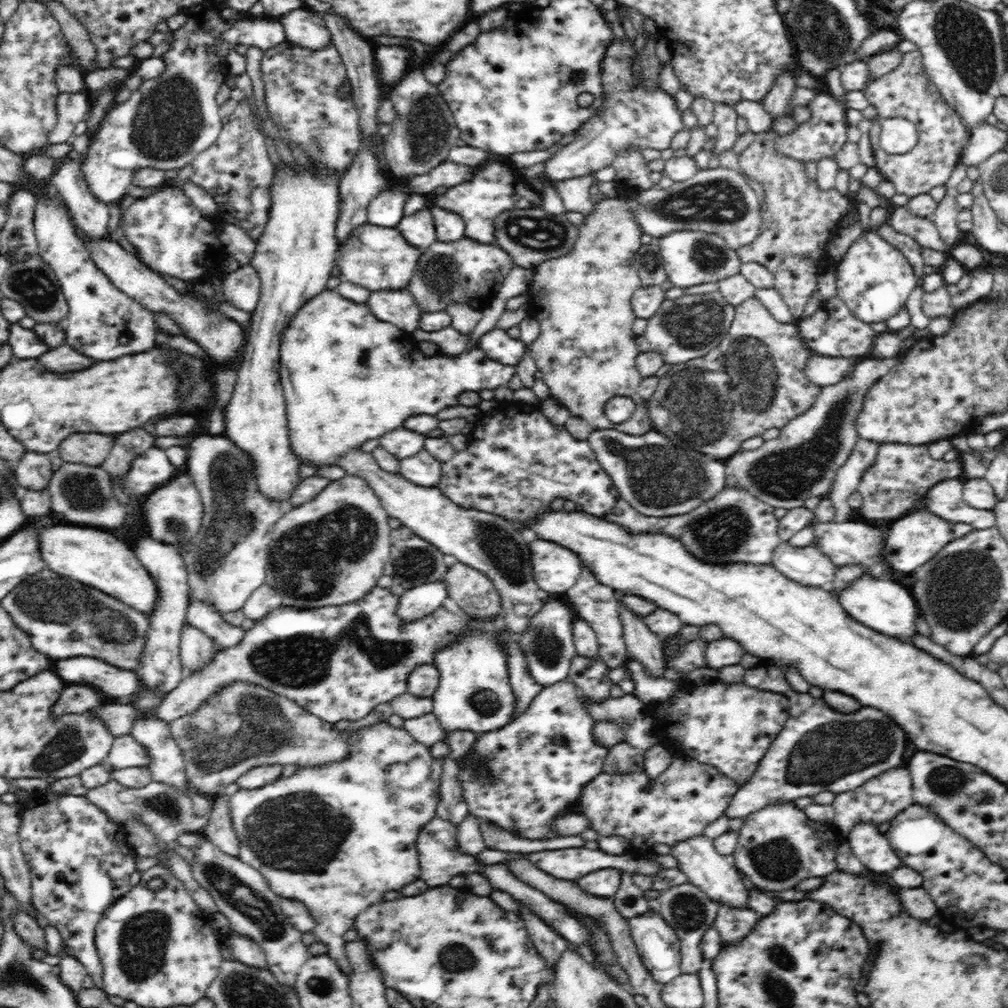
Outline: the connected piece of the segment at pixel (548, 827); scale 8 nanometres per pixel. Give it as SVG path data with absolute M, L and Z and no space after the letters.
M565 679L556 682L556 684L544 687L540 691L540 694L528 705L528 708L525 709L522 714L514 718L510 724L506 724L506 726L496 729L495 731L477 734L477 739L474 741L470 752L465 756L462 764L458 764L458 769L460 769L458 779L461 782L469 813L477 816L483 822L493 822L495 826L512 833L518 838L525 838L526 840L550 840L550 838L556 838L554 831L552 831L552 822L554 822L554 818L560 814L564 815L570 812L568 808L580 800L582 788L584 788L588 782L592 782L592 780L602 772L604 759L608 754L609 747L602 746L595 741L595 736L592 734L595 722L596 720L590 716L587 708L583 705L582 695L577 686Z

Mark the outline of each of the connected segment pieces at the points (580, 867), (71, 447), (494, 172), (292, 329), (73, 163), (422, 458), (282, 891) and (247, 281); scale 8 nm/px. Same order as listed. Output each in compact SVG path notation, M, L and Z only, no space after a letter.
M571 847L558 850L542 850L542 852L531 852L524 855L525 859L528 859L530 863L536 865L538 869L547 872L548 874L555 876L560 880L580 880L582 876L590 874L595 870L603 868L617 868L619 871L630 873L644 873L647 875L655 875L662 868L656 863L652 863L650 859L630 859L628 854L614 855L606 853L600 849L591 850L585 847Z
M74 433L62 440L60 456L68 463L98 467L110 454L114 436L100 433Z
M500 156L500 160L484 161L476 167L476 176L472 180L464 180L456 184L442 195L436 195L432 206L458 212L465 224L465 236L482 242L495 242L494 222L500 212L512 209L542 208L542 194L534 192L520 178L518 168L510 160L510 156Z
M325 290L318 294L314 299L308 300L306 304L290 319L288 326L283 330L283 336L280 343L279 353L279 377L283 388L284 398L286 401L286 421L288 421L288 439L290 439L290 447L294 451L294 455L300 459L300 464L313 462L316 469L322 466L334 466L337 460L343 454L352 449L360 449L368 439L380 438L384 434L388 434L391 430L400 428L404 424L404 420L411 416L418 415L436 415L444 408L456 406L459 404L459 394L464 391L479 392L479 390L495 390L499 386L508 384L508 380L514 376L516 372L515 365L500 364L496 360L490 360L481 348L478 346L471 351L464 350L458 356L448 356L443 351L440 355L426 357L420 351L417 344L410 344L410 335L403 329L398 328L395 324L378 320L364 303L355 303L346 298L342 298L334 290Z
M59 160L50 182L57 188L58 196L67 204L83 234L89 238L111 235L108 232L110 206L91 193L78 160Z
M426 449L419 450L414 456L400 459L400 473L410 482L420 487L438 487L442 463Z
M388 721L350 732L347 734L347 741L348 744L351 744L351 751L342 760L316 768L299 768L291 777L281 777L272 781L272 784L262 786L262 788L240 789L228 797L232 827L234 827L240 843L237 857L258 870L266 878L268 886L278 896L288 898L288 900L300 901L308 907L315 920L315 927L312 930L314 936L316 936L318 942L326 945L326 948L328 948L327 955L335 960L335 963L340 966L340 970L346 974L346 977L353 973L353 967L348 963L348 955L345 951L347 942L342 935L353 928L359 912L380 901L384 894L390 892L390 890L400 890L401 887L421 878L416 840L418 840L418 832L422 832L424 826L432 820L432 816L436 815L436 808L438 808L438 802L440 802L438 786L440 786L440 775L443 772L442 763L432 756L426 745L414 740L414 737L407 730L392 727Z
M251 264L238 267L222 277L223 300L252 313L259 301L261 280Z

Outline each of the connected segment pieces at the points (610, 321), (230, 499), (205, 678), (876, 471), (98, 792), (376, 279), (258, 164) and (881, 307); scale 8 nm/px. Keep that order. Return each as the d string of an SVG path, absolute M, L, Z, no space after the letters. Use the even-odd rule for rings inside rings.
M618 195L613 199L603 198L601 201L593 203L593 211L585 216L583 224L577 226L578 236L573 249L570 250L566 256L557 256L549 261L541 262L532 268L532 286L530 286L530 290L526 293L529 299L528 315L531 315L538 321L538 324L540 325L540 336L538 336L532 344L527 345L526 347L530 351L530 355L534 357L537 370L542 373L542 379L548 385L551 396L554 399L559 400L565 407L568 407L568 410L573 416L578 416L587 420L595 429L614 429L620 432L626 432L629 435L632 434L632 436L640 436L641 434L648 432L648 430L652 430L654 426L650 415L648 414L648 407L644 406L644 400L642 400L637 393L643 376L638 372L635 363L639 351L636 349L635 341L638 335L632 330L632 322L634 322L635 319L632 308L632 296L637 289L641 288L641 280L640 273L633 263L633 257L635 256L635 252L642 246L640 238L642 238L643 232L642 227L638 226L638 223L636 223L636 216L634 215L636 201L634 201L634 198L634 196ZM614 396L626 396L626 398L632 398L635 401L635 408L629 419L618 424L612 423L604 413L606 402L608 402L610 398L614 398Z
M205 430L192 438L188 446L188 475L193 479L203 503L203 520L199 534L193 539L188 552L182 553L188 572L191 600L201 600L217 608L222 615L243 608L248 596L266 583L269 544L276 524L285 514L286 507L278 501L270 501L260 493L253 475L251 456L240 450L227 436L210 435Z
M374 587L360 600L352 600L336 606L322 606L318 610L300 610L292 606L279 606L256 620L254 627L246 631L244 639L232 646L220 648L212 662L202 670L185 676L172 692L169 692L156 708L150 712L139 712L131 704L111 701L96 706L92 711L104 721L108 731L115 737L131 732L134 721L142 715L152 713L156 719L171 723L185 714L194 712L207 703L223 686L230 683L250 683L268 688L280 696L293 700L310 714L319 716L324 722L336 724L340 720L360 720L382 703L389 703L396 696L408 692L408 676L420 664L433 664L436 652L458 639L467 626L466 620L446 607L437 608L432 614L414 622L405 622L398 617L396 606L398 595L390 589Z
M881 444L874 462L864 471L857 492L862 496L861 508L857 511L862 519L871 523L893 521L921 506L926 493L941 480L961 478L960 460L944 461L928 454L924 444Z
M115 780L102 786L88 789L86 797L92 804L102 809L115 823L124 823L128 819L140 819L158 839L166 844L175 844L178 834L184 832L203 832L208 824L208 814L198 816L194 813L193 803L186 793L179 792L173 786L161 782L150 782L144 788L128 788Z
M368 222L357 226L350 233L350 236L338 247L335 265L340 269L342 279L348 280L352 284L358 284L358 286L364 287L371 292L406 289L416 270L416 265L419 263L420 252L422 252L420 248L410 246L397 227L386 228Z
M244 99L229 115L228 123L222 126L217 142L196 156L188 166L178 168L176 177L169 182L178 187L182 187L185 182L201 186L214 198L226 224L240 226L250 238L257 241L269 219L271 184L275 171L265 140L266 136L260 129L250 102Z
M874 229L862 232L834 267L838 298L857 319L866 323L884 322L894 316L906 306L912 290L921 285L919 276L903 253L888 244Z

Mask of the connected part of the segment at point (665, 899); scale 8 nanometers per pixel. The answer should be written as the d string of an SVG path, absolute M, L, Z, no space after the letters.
M684 883L660 891L660 896L650 899L649 910L658 911L660 917L674 929L678 935L681 952L681 974L699 974L707 964L701 951L701 940L704 933L713 927L719 903L712 900L704 891L690 883Z

